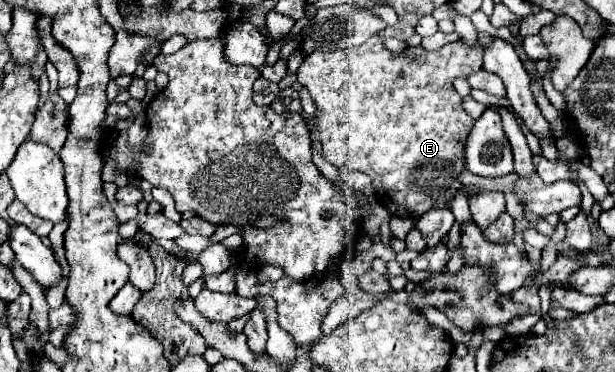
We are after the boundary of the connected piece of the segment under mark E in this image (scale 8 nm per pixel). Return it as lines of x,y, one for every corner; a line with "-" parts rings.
373,35
371,39
367,39
367,43
359,45
359,47
351,47
351,49
339,49
339,51
329,51
329,53
321,53
321,51
315,51
311,55
305,57
303,65
299,67
299,79
301,83
307,87
309,95
313,97
315,105
317,105
317,111
315,111
315,125
311,129
313,137
321,143
321,155
325,161
329,161
331,165
337,165
337,167
349,167
349,171
353,174
354,171
362,172
369,175
373,179
373,187
375,187
375,193
377,193
377,199
381,201
381,205
391,213
395,215
395,209
399,209
399,213
403,211
405,215
409,213
411,217
419,217
423,215
425,211
431,209
431,203
435,201
443,201
443,203
449,203
449,199
453,197
453,193
457,189
463,189
463,185
457,181
459,179
459,173
463,171
463,137
469,135
469,129
473,127
473,119
463,111
461,107
461,97
457,95
457,91
453,89
453,79
455,77
461,77
461,79
467,79
469,73
475,71
475,67
483,65
483,49
481,47
469,47
469,45
463,45
463,43
447,43
443,45
441,49
437,51
425,51
421,45
419,47
407,47
403,53
391,53
389,49
383,47
381,43
381,37
379,35

